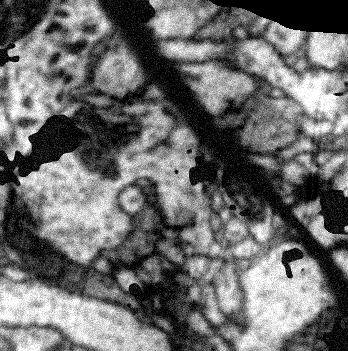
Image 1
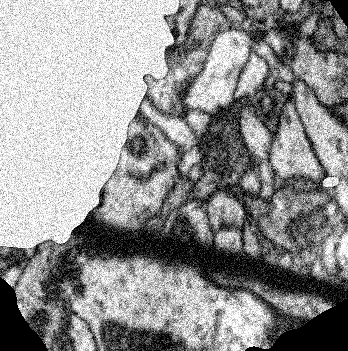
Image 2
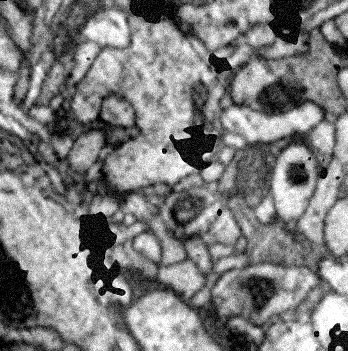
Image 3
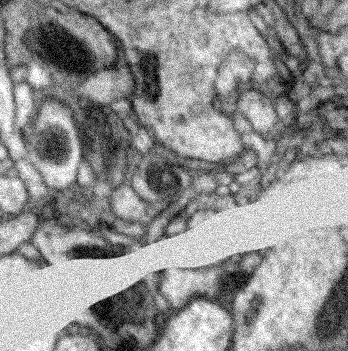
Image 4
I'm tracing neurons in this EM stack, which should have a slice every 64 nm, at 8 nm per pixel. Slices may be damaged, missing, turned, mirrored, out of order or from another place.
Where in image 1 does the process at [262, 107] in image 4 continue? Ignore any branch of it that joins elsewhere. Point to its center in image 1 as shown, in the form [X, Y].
[163, 248]

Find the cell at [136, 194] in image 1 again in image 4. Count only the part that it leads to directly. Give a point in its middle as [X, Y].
[237, 69]

